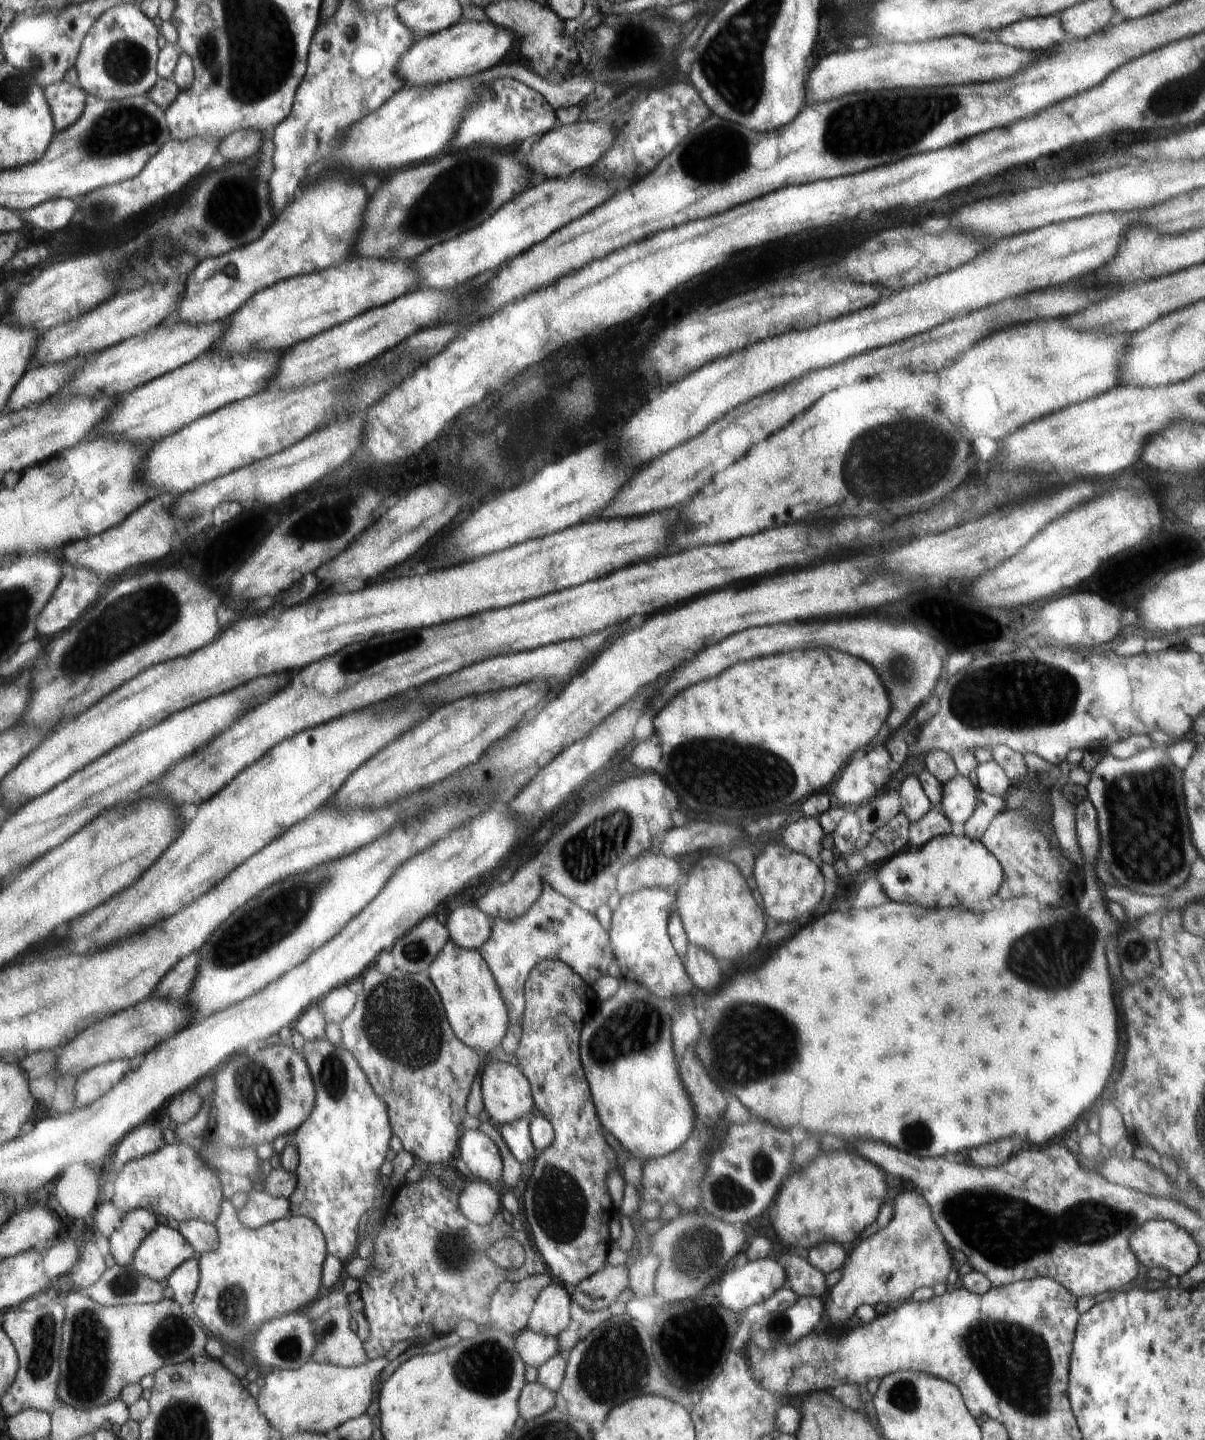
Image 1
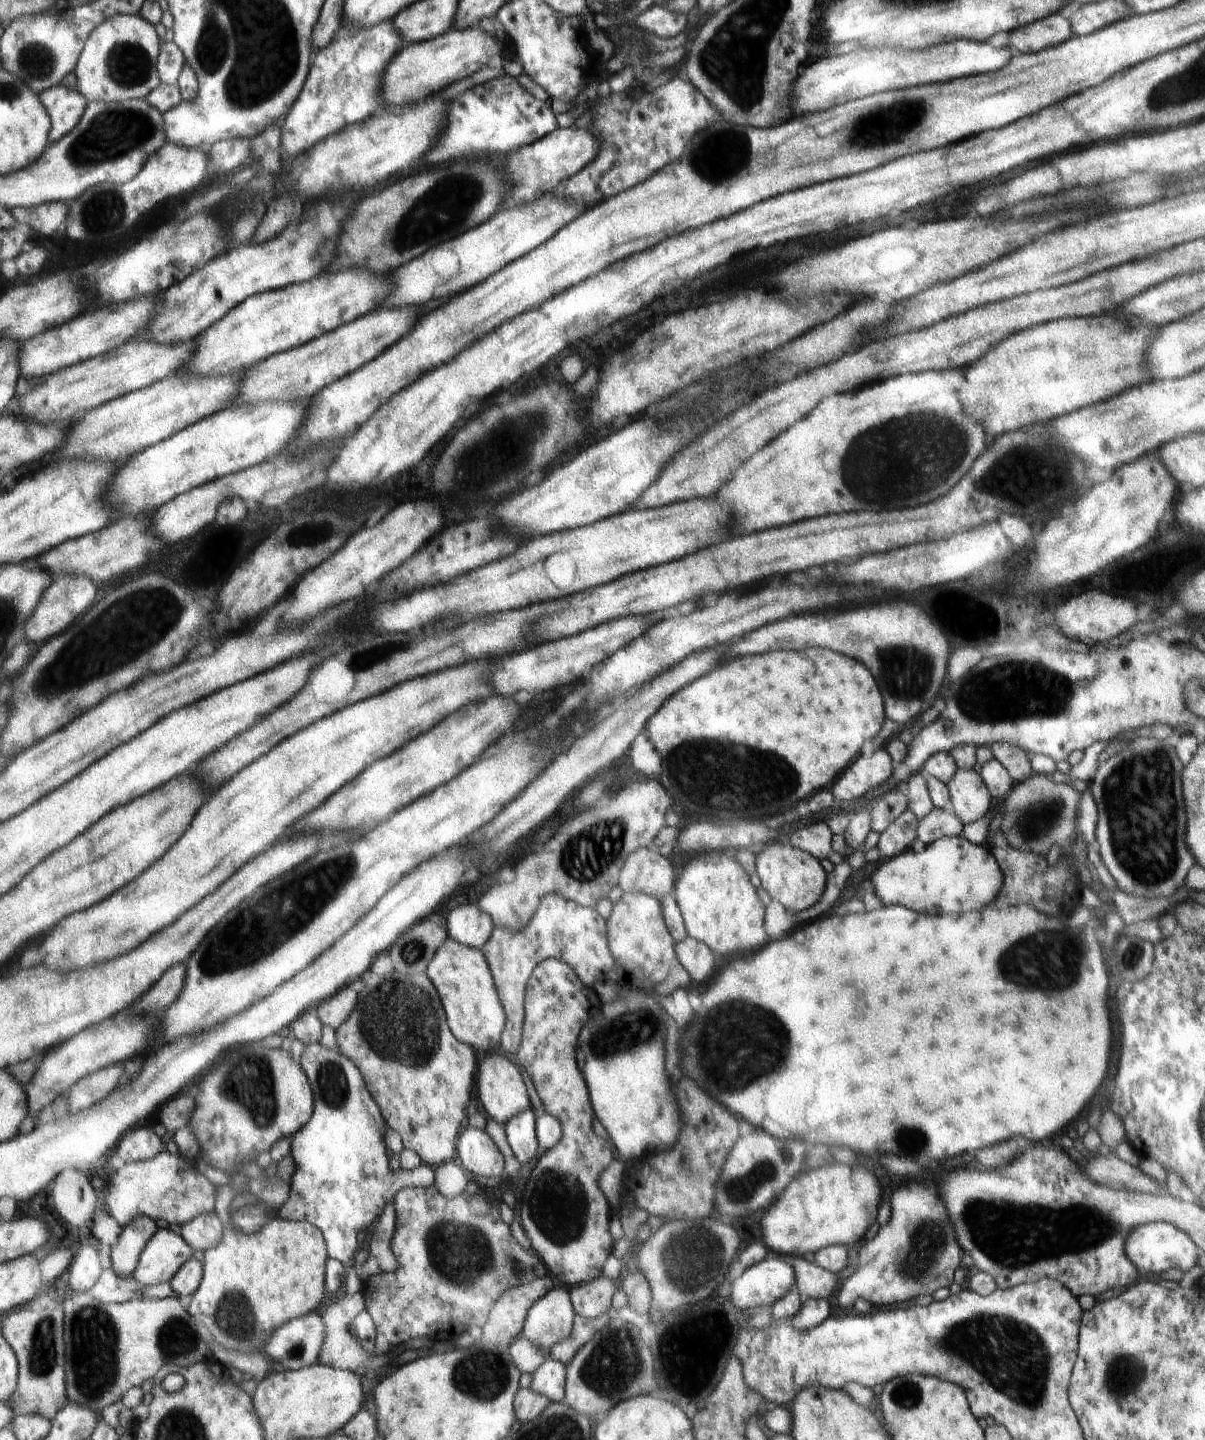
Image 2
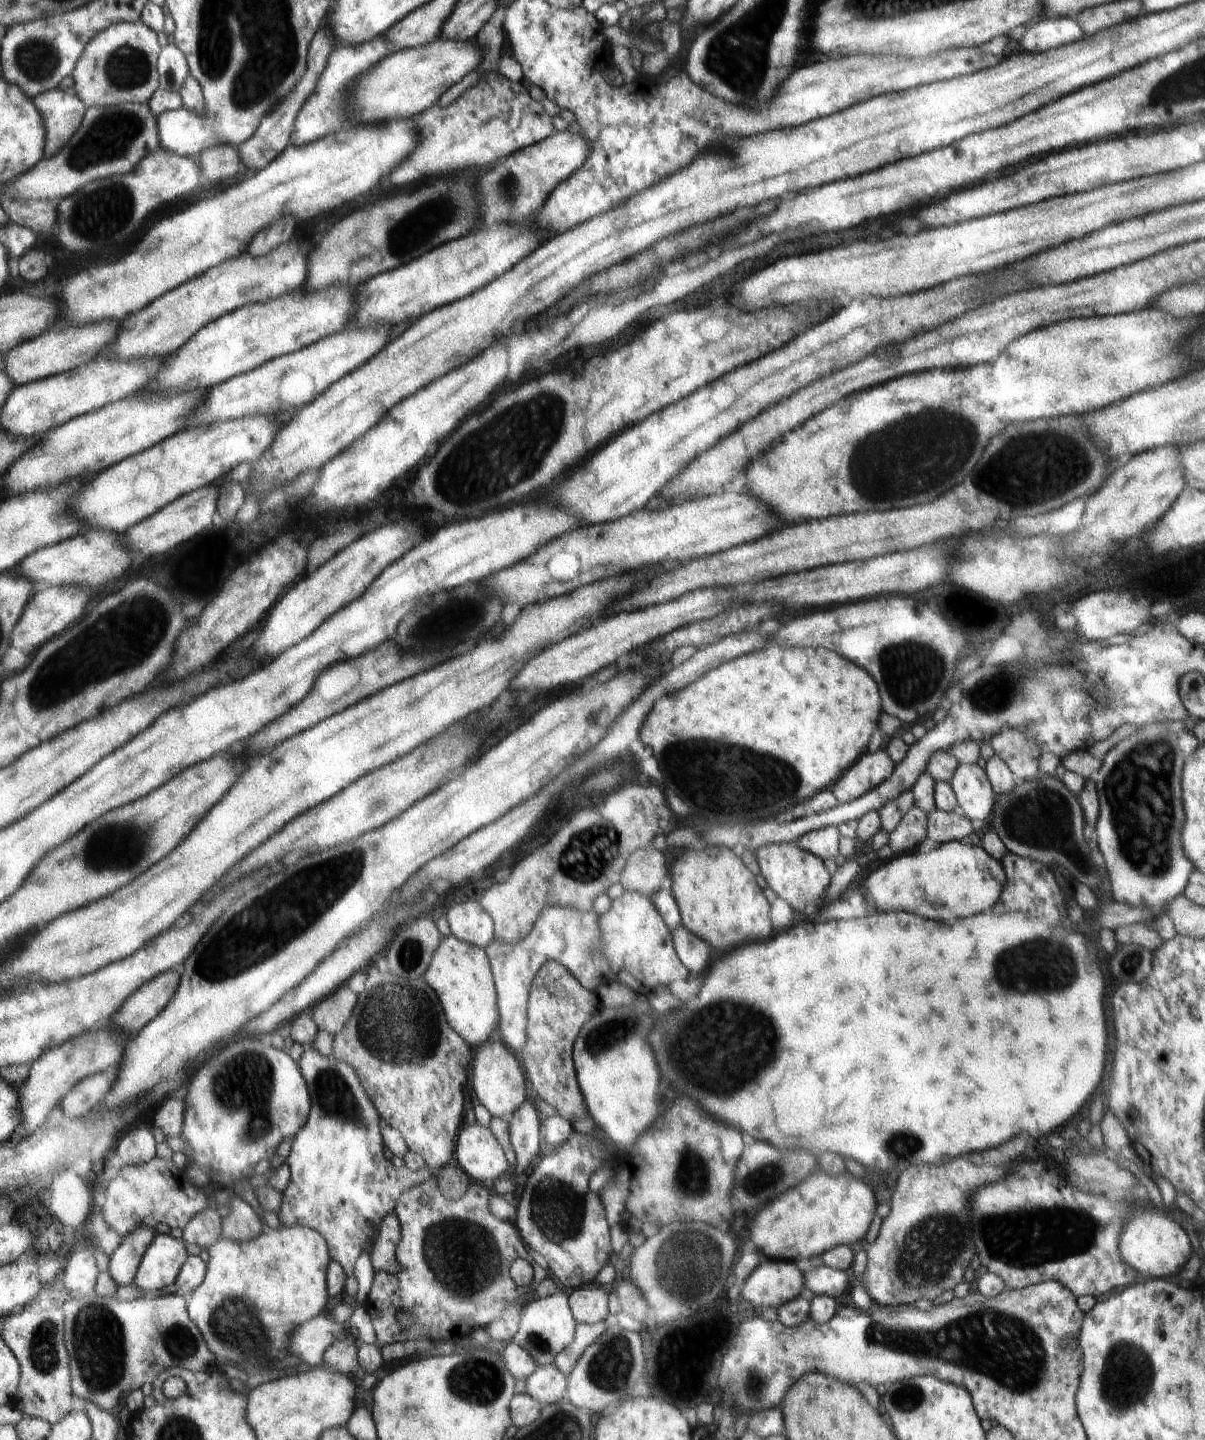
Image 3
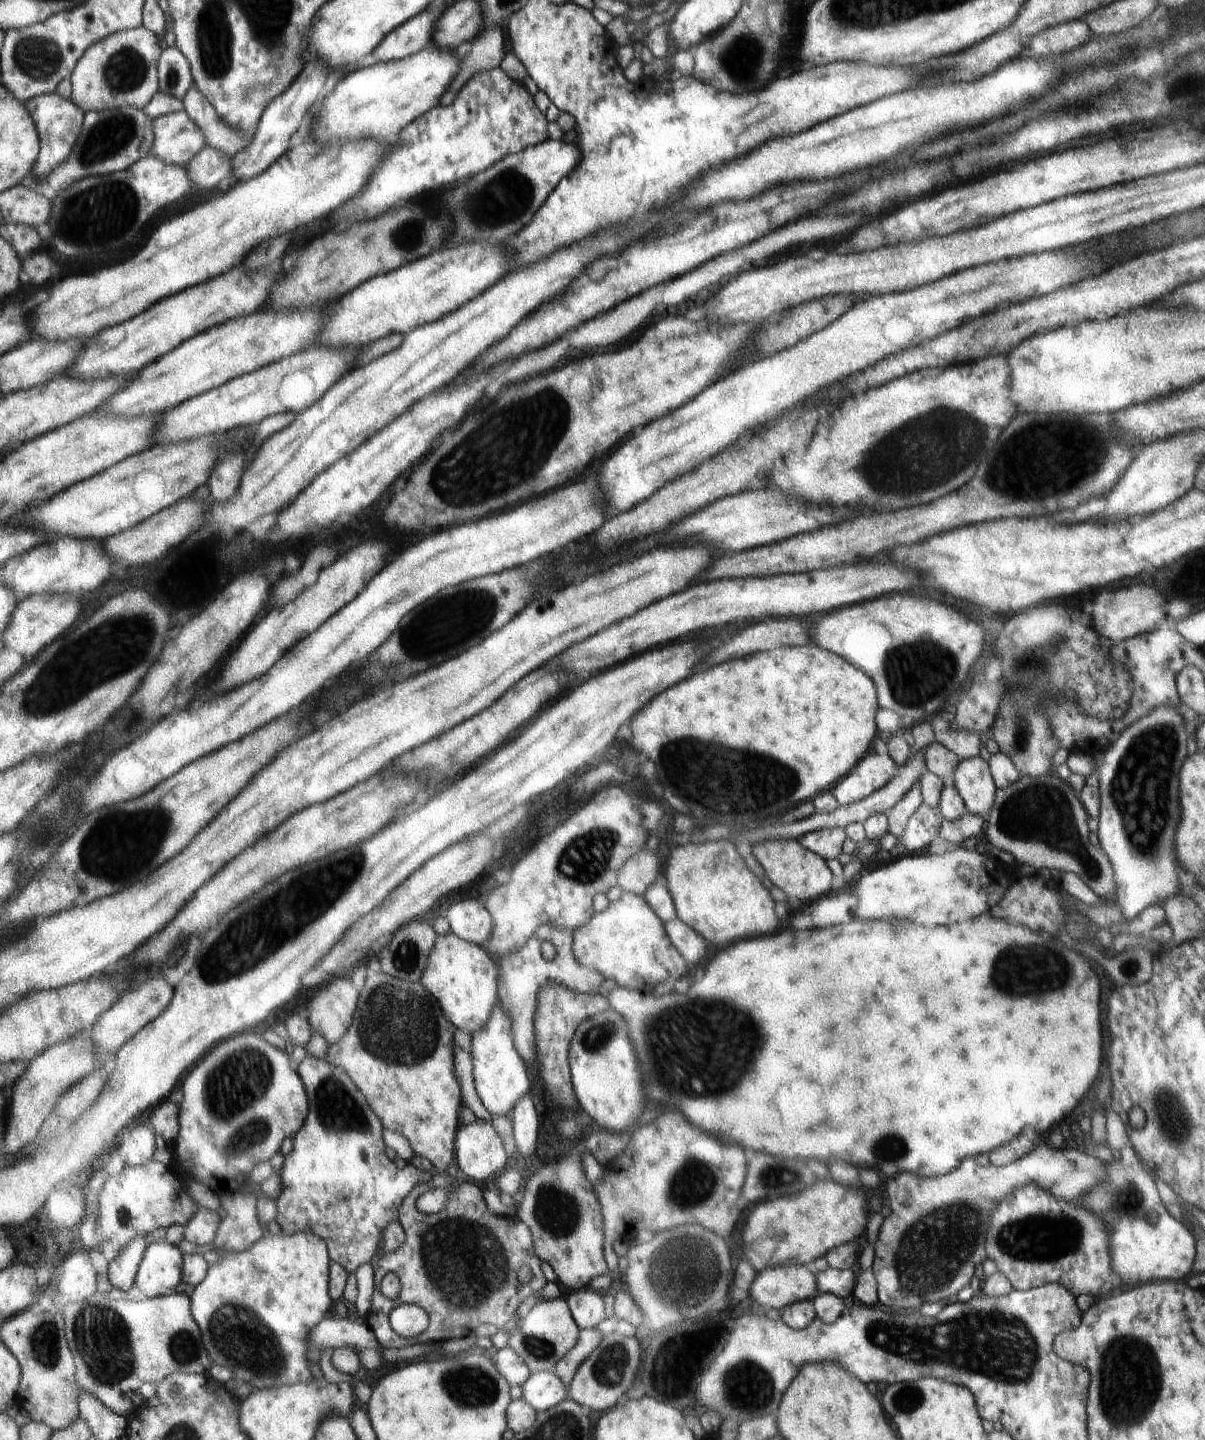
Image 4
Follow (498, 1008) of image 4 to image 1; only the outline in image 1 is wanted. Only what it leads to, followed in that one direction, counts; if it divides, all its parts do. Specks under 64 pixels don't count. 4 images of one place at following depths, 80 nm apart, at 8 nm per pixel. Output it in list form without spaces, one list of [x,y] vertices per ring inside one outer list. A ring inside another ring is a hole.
[[[491,1061],[483,1070],[481,1091],[483,1104],[497,1127],[519,1121],[534,1106],[527,1075],[512,1064]]]

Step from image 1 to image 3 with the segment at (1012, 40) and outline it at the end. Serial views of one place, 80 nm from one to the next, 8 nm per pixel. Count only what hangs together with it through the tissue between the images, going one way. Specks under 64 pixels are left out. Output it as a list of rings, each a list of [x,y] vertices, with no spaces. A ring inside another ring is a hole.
[[[1050,18],[1040,20],[1038,24],[1028,24],[1022,48],[1026,52],[1046,52],[1082,38],[1086,38],[1086,32],[1078,26],[1078,22],[1070,18]]]

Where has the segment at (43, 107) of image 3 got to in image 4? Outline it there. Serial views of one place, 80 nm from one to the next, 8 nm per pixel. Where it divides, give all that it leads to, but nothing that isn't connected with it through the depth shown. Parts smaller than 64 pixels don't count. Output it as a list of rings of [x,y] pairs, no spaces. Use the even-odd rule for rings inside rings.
[[[60,93],[45,94],[26,103],[27,109],[33,114],[42,135],[43,150],[35,166],[33,179],[51,175],[71,157],[78,144],[86,121],[86,111],[77,105],[72,98],[64,98]]]

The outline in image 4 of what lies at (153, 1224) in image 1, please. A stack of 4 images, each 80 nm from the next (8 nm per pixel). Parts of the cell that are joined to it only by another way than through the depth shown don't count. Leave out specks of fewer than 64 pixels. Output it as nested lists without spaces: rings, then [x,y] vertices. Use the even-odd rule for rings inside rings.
[[[139,1236],[110,1262],[108,1273],[114,1287],[126,1292],[134,1288],[144,1257],[147,1256],[148,1247],[148,1240],[145,1236]]]

